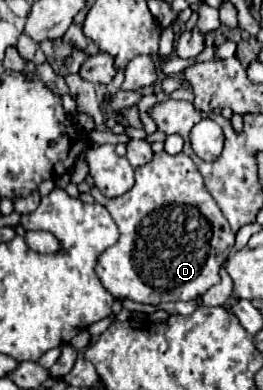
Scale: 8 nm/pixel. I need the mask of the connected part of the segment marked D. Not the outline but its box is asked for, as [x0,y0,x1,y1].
[90,153,234,305]

